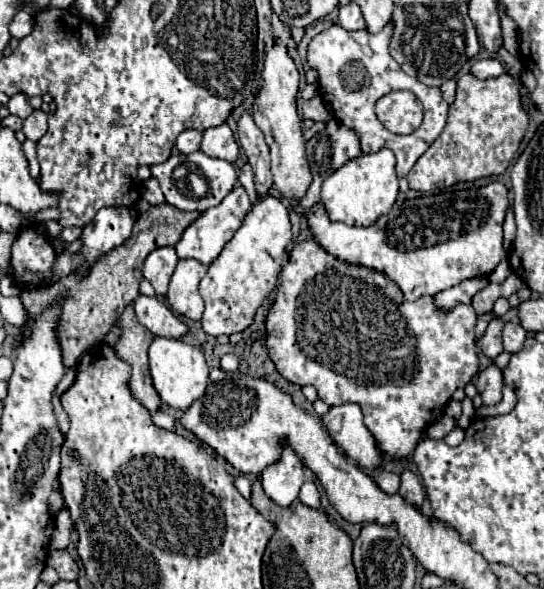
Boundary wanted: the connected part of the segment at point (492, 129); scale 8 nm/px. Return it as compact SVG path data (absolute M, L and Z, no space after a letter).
M465 74L457 80L457 98L449 106L447 126L407 174L409 188L429 192L437 184L453 186L457 182L499 176L511 164L525 132L527 114L521 108L519 86L509 74L491 80Z

